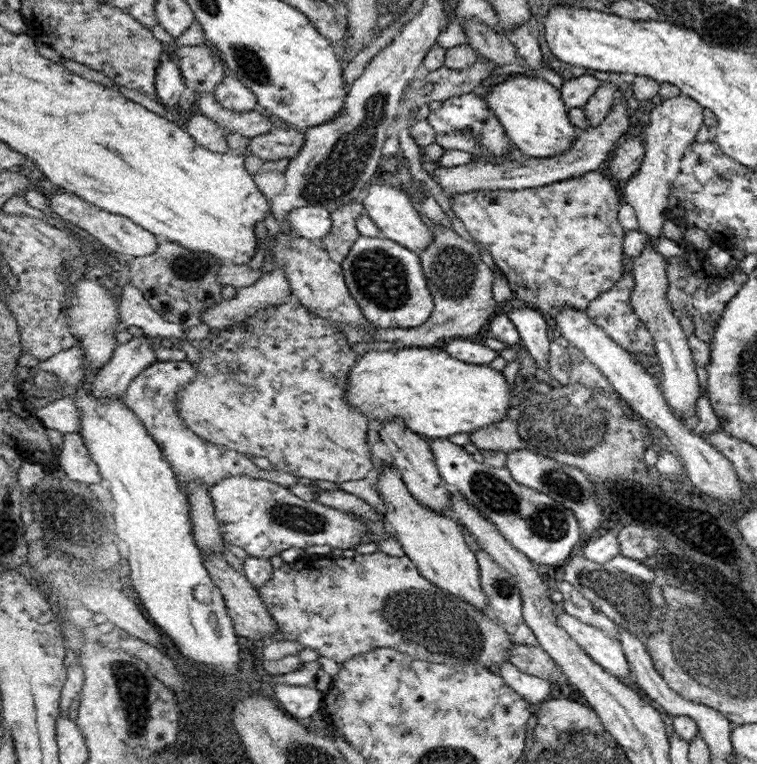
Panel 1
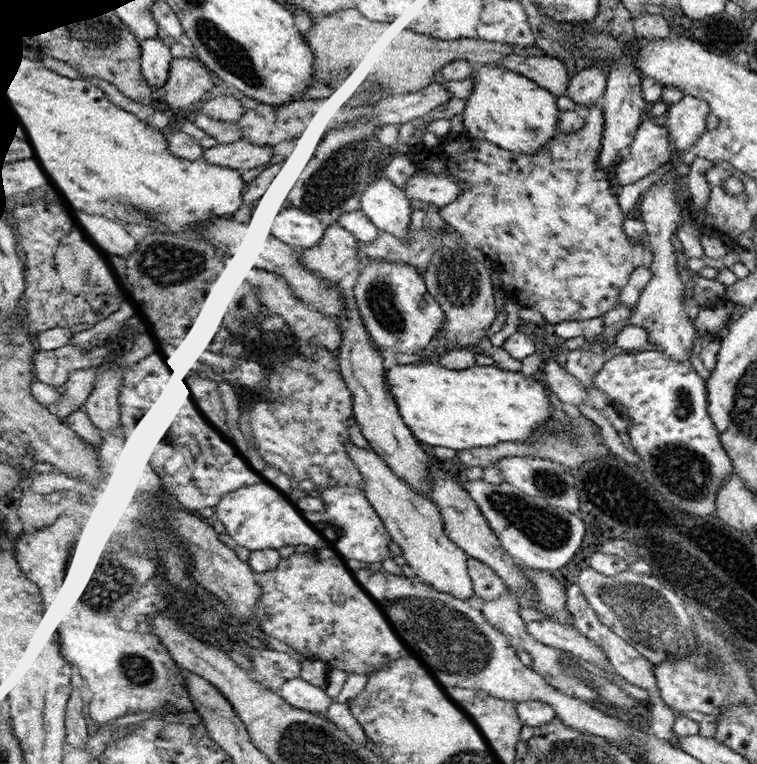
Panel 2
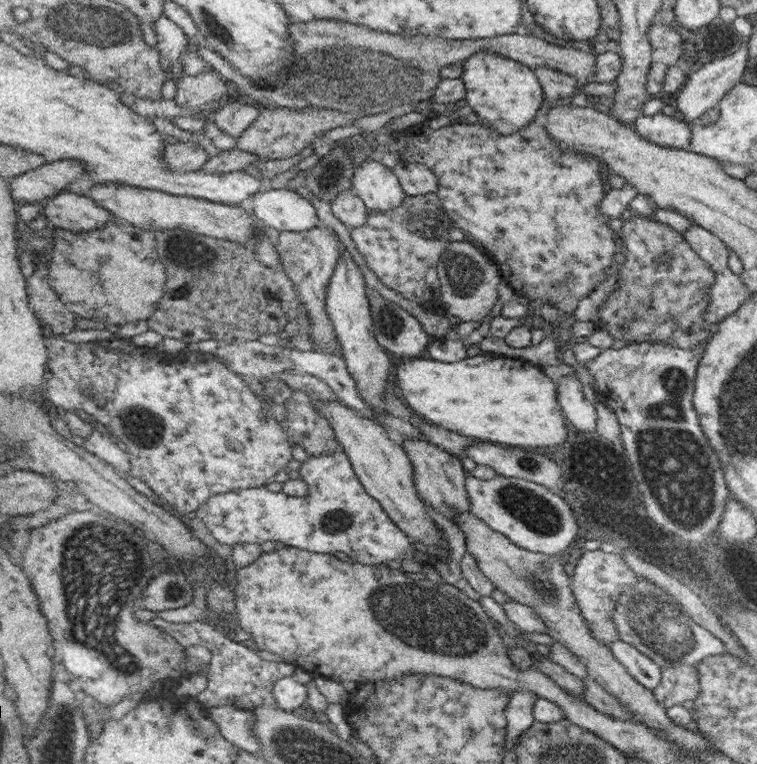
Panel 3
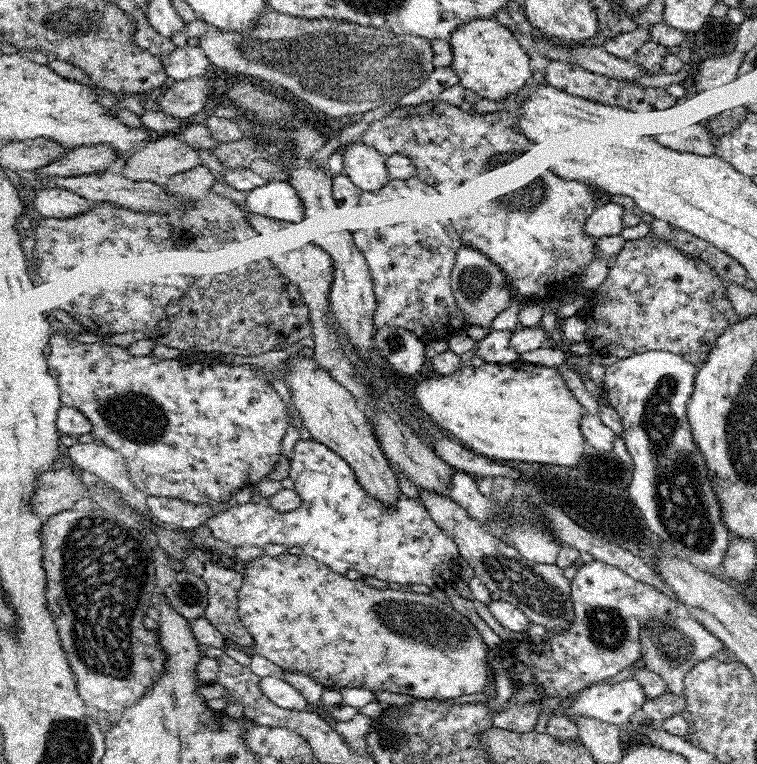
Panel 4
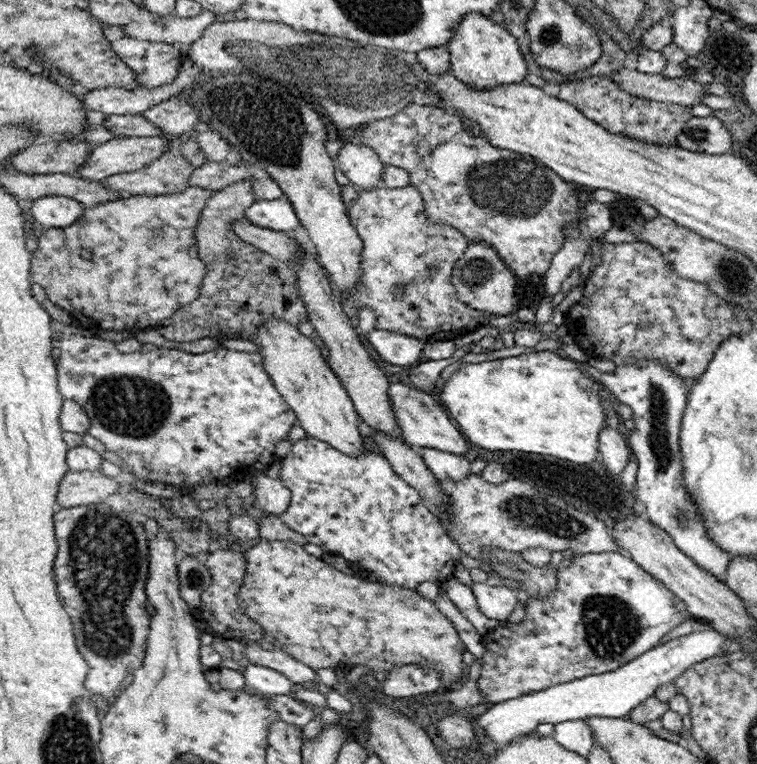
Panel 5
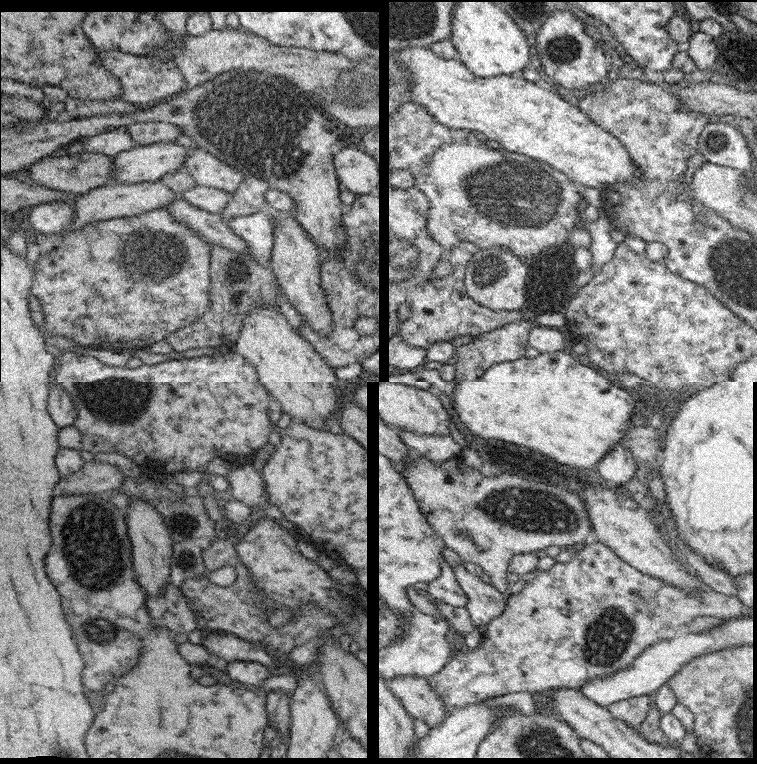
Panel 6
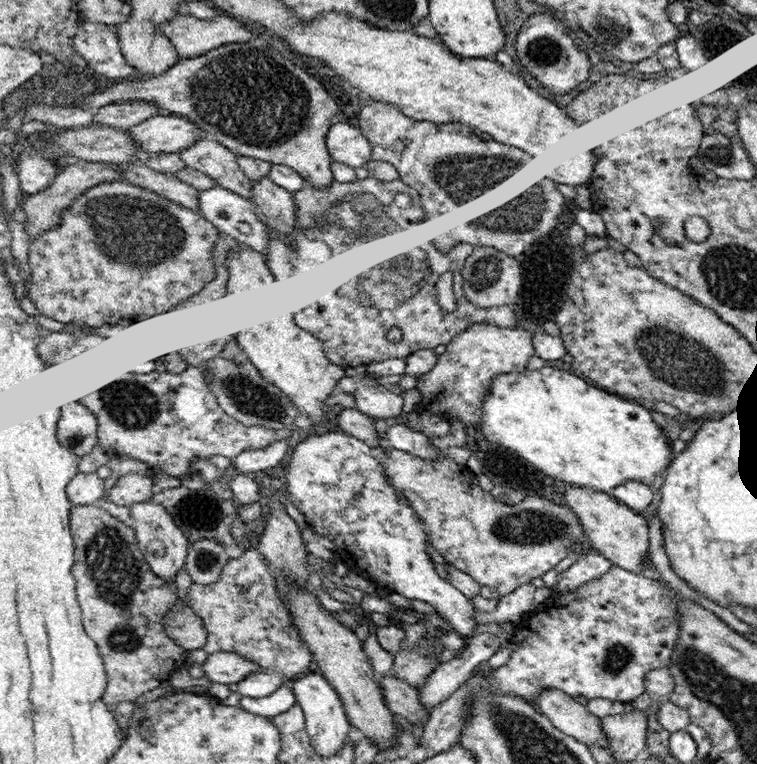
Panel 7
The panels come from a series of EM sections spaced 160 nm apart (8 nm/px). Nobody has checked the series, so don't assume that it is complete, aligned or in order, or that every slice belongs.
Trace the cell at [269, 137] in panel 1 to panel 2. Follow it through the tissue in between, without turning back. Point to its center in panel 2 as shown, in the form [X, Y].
[241, 155]

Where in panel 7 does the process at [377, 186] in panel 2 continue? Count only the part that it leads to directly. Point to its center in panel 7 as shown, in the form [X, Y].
[349, 146]

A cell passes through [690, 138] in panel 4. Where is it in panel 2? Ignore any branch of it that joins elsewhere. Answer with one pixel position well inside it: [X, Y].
[653, 145]

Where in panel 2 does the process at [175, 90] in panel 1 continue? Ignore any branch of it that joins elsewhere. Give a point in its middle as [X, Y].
[158, 57]

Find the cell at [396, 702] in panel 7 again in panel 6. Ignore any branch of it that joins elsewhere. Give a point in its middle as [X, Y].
[420, 700]

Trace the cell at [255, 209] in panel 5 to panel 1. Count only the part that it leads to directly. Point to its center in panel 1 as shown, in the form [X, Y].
[312, 223]

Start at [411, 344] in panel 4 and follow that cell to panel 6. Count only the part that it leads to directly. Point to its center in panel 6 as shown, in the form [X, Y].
[395, 353]

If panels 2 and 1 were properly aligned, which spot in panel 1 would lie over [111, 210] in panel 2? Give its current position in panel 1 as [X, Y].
[128, 205]

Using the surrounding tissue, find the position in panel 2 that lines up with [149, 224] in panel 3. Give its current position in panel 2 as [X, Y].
[132, 229]

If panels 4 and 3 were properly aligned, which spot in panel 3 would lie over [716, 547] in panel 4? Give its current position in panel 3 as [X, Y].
[714, 540]

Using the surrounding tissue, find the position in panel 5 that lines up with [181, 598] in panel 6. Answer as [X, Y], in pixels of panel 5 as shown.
[193, 604]

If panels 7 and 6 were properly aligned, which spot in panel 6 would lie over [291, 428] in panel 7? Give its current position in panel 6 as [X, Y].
[277, 418]

